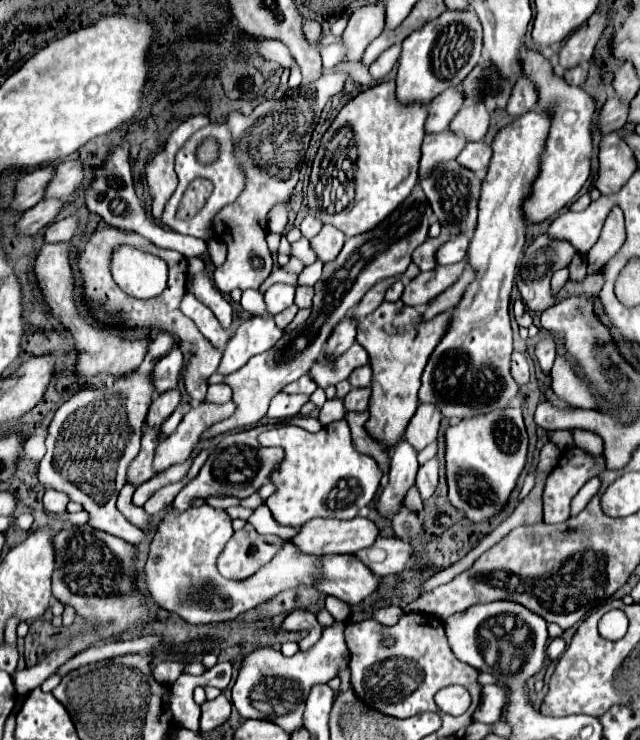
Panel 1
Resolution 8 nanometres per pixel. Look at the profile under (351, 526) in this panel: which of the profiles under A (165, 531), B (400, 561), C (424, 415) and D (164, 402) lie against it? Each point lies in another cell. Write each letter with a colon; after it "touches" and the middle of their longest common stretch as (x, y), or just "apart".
A: touches (317, 553)
B: touches (368, 546)
C: apart
D: apart

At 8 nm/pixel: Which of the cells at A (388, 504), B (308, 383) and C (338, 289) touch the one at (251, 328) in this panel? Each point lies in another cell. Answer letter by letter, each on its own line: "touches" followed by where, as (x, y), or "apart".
A: apart
B: apart
C: touches (253, 356)

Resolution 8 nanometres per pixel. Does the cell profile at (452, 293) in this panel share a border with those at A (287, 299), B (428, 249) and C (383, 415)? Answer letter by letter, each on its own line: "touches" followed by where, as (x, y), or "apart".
A: apart
B: apart
C: touches (433, 317)

